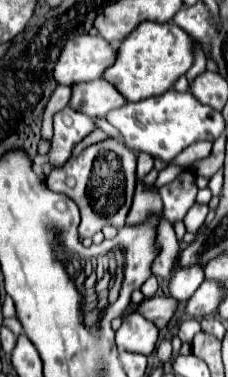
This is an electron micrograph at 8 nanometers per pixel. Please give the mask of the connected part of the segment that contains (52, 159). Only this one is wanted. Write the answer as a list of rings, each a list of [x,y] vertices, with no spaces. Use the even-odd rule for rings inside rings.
[[[71,106],[63,108],[53,116],[55,136],[51,140],[51,150],[43,156],[33,158],[33,168],[41,178],[47,178],[49,172],[61,168],[71,158],[75,144],[79,144],[87,134],[91,134],[97,126],[91,116],[83,116],[75,112]]]

